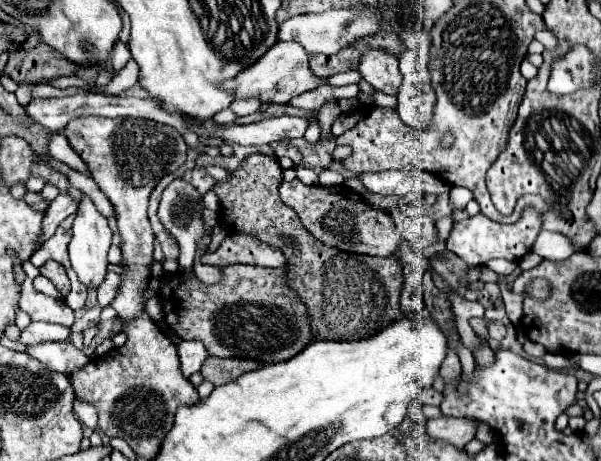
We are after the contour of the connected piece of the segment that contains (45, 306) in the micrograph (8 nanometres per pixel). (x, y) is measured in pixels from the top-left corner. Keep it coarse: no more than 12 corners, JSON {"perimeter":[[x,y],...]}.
{"perimeter":[[36,271],[22,285],[20,309],[32,321],[72,327],[66,303],[38,293]]}

